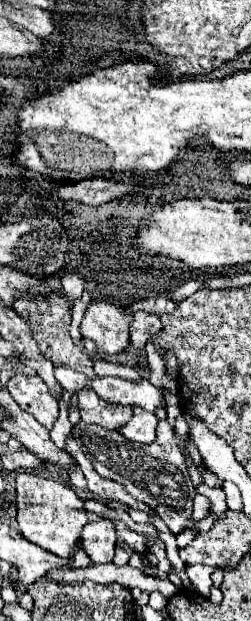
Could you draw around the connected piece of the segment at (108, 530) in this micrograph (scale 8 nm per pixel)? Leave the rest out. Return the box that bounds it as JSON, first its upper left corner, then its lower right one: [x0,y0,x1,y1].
[80,518,116,564]

